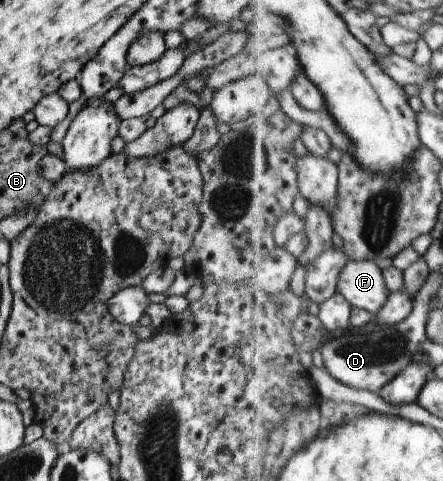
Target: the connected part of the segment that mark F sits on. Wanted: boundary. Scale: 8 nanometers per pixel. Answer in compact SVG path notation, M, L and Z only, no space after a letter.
M350 260L341 273L339 291L353 306L377 317L392 293L386 284L385 271L374 261Z

